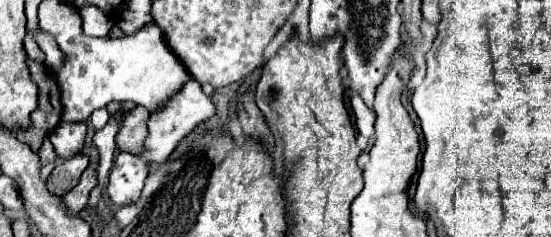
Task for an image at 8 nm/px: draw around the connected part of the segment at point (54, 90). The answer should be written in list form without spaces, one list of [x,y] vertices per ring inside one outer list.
[[[32,59],[26,61],[28,69],[32,73],[34,83],[40,89],[40,105],[38,109],[32,113],[32,127],[22,131],[22,141],[30,145],[30,149],[36,153],[42,147],[44,137],[55,129],[60,123],[62,116],[62,104],[60,101],[60,90],[56,78],[48,72],[47,67],[42,63],[36,63]]]

